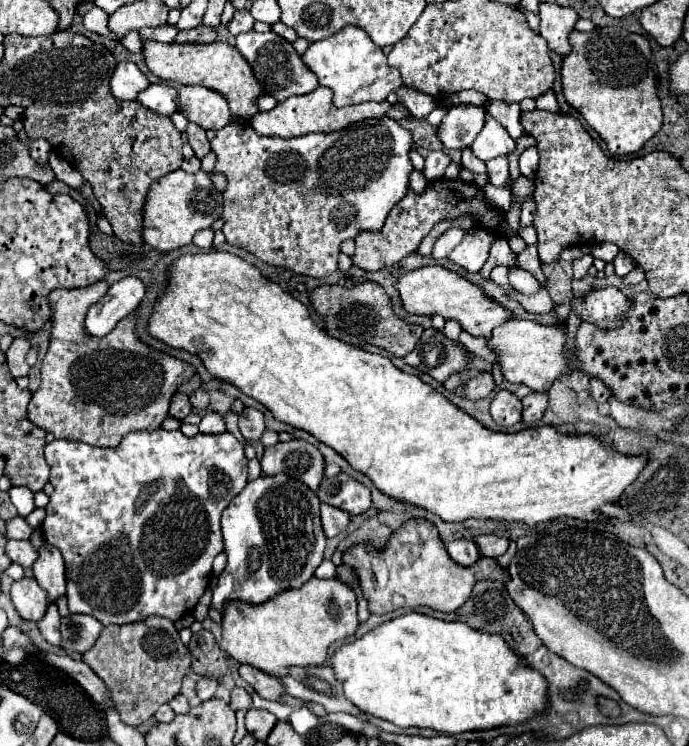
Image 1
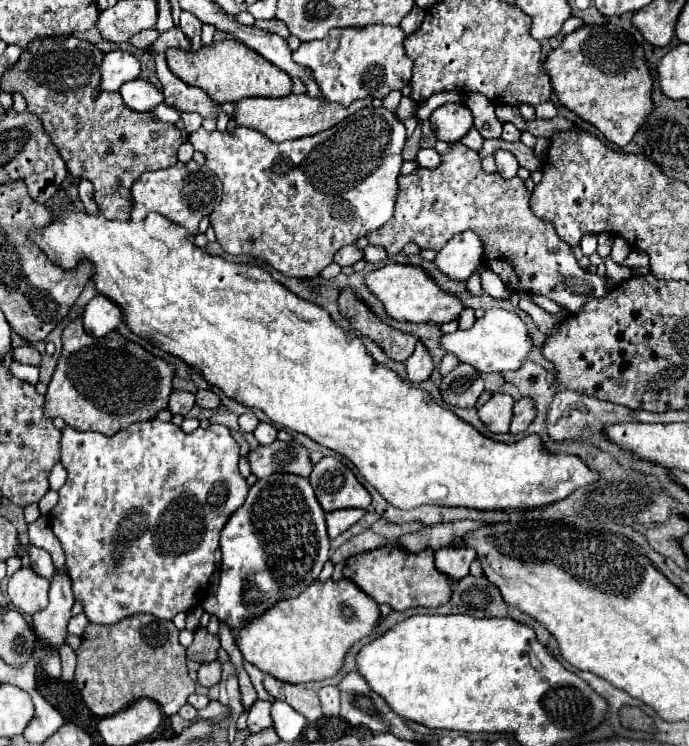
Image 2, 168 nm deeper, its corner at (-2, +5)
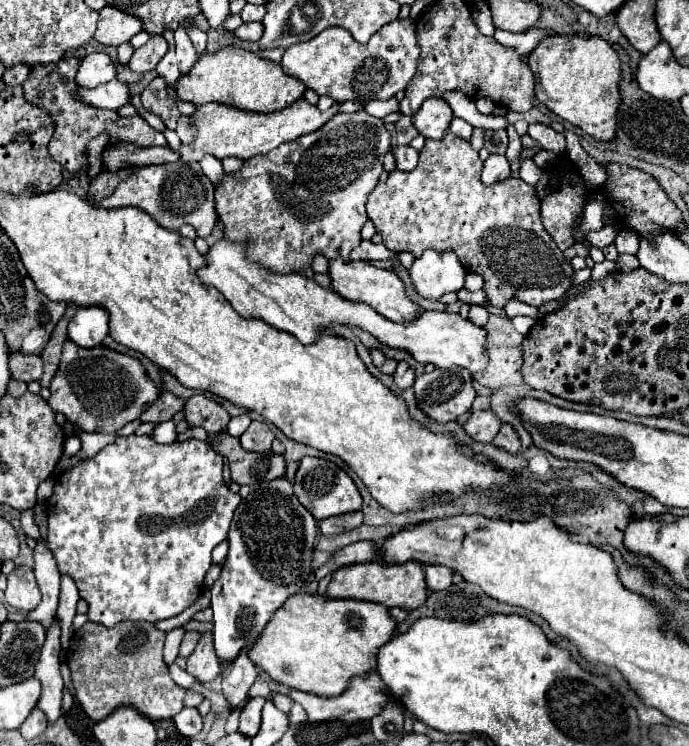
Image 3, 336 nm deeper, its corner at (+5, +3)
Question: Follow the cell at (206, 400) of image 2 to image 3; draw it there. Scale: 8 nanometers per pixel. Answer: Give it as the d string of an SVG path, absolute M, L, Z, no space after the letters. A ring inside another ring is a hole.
M205 395L189 397L183 407L183 413L185 413L185 421L187 421L189 429L203 427L207 433L223 431L231 419L229 413L219 403L215 403L213 399L209 399Z

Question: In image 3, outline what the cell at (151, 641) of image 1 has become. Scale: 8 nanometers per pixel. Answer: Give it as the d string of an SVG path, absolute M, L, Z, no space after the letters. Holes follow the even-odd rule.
M87 621L75 631L67 651L67 667L71 669L77 701L83 711L93 721L105 719L119 707L133 707L153 721L175 717L183 709L185 689L175 685L169 677L163 661L163 641L165 633L145 621L121 621L113 629Z

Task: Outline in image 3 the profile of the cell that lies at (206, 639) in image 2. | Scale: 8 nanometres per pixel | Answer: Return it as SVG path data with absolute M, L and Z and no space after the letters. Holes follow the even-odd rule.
M187 631L187 633L185 633L185 637L183 637L183 641L181 641L179 655L181 655L181 657L189 657L189 655L191 655L191 651L195 649L197 641L199 641L199 633L197 633L197 631Z

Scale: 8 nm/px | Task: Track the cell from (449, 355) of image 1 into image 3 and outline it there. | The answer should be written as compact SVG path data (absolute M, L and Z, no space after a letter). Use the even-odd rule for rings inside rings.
M401 361L401 363L397 365L395 373L393 373L393 379L395 379L395 385L397 385L399 389L409 389L409 387L413 387L415 371L413 371L405 361Z

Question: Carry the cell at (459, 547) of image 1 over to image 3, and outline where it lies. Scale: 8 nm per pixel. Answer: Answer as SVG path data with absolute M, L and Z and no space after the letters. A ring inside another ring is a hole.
M425 565L425 581L427 581L427 589L429 591L443 591L451 585L451 577L453 573L447 567L433 567L433 565Z

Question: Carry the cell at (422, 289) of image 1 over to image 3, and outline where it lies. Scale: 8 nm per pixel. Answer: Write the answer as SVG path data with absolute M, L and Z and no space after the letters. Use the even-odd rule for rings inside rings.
M333 259L329 261L329 277L331 277L331 285L333 289L343 295L345 299L349 301L361 301L361 303L367 303L371 305L379 315L387 317L387 319L393 319L393 321L411 321L415 319L415 315L421 311L419 305L415 305L405 289L403 289L403 283L401 279L393 273L393 271L387 271L387 269L377 269L365 261L351 261L351 263L345 263L341 259Z

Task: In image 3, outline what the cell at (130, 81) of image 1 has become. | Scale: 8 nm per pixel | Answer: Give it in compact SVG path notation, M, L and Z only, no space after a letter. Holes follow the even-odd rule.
M91 53L81 59L77 71L77 85L79 87L97 87L101 83L115 79L115 65L107 53Z

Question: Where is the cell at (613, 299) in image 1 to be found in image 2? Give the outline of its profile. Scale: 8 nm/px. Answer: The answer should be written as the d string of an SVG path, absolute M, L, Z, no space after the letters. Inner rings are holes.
M456 143L452 151L442 155L442 165L436 169L416 169L412 175L400 175L398 177L398 197L394 205L392 219L376 229L374 233L368 233L366 239L370 245L378 245L386 251L388 259L398 255L406 243L416 243L420 249L436 249L440 251L450 237L462 231L476 231L482 237L484 243L484 265L492 269L496 275L500 275L512 289L516 291L532 291L542 293L544 297L556 301L560 307L568 309L570 313L578 313L584 309L586 301L606 297L610 293L610 287L606 285L606 277L592 275L586 269L580 269L572 249L558 241L558 235L550 227L550 223L538 219L530 211L530 191L526 189L524 181L520 177L502 179L498 173L486 173L480 165L478 153L468 149L462 143Z

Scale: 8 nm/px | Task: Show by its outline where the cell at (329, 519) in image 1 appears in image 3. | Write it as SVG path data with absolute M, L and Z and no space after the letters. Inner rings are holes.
M353 511L353 513L345 513L345 515L337 515L337 517L327 517L319 525L321 525L323 535L339 535L339 533L359 527L361 523L363 523L363 513Z

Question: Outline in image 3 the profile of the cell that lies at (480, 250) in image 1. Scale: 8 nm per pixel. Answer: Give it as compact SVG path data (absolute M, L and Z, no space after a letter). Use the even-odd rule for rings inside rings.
M425 251L421 259L415 259L409 275L417 295L425 299L439 299L449 291L459 291L465 283L467 271L451 251Z

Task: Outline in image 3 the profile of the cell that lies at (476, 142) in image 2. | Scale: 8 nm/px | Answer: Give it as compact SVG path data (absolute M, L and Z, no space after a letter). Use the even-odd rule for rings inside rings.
M453 117L453 121L451 121L449 129L451 129L455 135L459 135L461 139L471 139L471 131L473 131L473 127L471 127L465 119Z

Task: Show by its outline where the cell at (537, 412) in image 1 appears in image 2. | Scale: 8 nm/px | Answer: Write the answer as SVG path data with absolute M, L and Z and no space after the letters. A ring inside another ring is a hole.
M522 397L520 401L516 401L514 405L514 417L512 417L512 425L510 431L512 433L520 433L524 431L536 417L536 409L534 403L530 401L530 397Z

